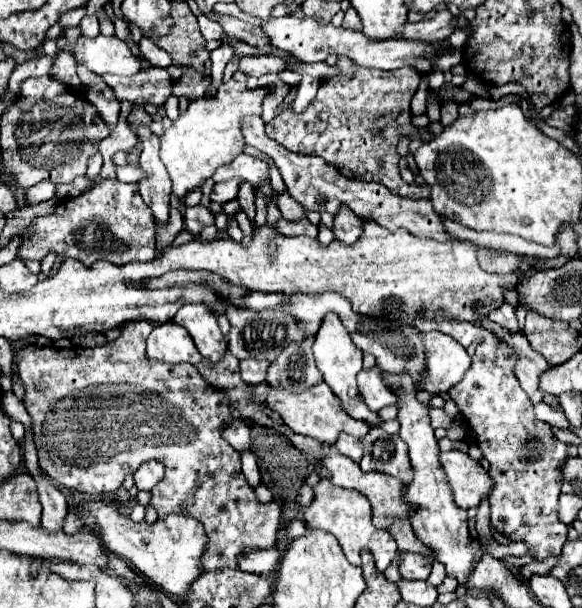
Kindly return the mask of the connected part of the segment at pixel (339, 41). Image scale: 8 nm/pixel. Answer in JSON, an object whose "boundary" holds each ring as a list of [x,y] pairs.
{"boundary":[[[272,17],[268,21],[260,23],[260,29],[270,37],[270,43],[278,49],[284,49],[288,53],[292,53],[294,57],[312,63],[312,61],[324,61],[330,53],[336,55],[346,55],[350,57],[354,63],[368,67],[368,69],[400,69],[402,65],[414,65],[418,67],[418,71],[426,73],[432,63],[438,59],[438,55],[442,53],[436,51],[432,45],[426,45],[422,41],[406,41],[406,39],[384,39],[384,41],[374,41],[370,37],[366,37],[360,31],[352,31],[352,29],[344,29],[344,27],[334,27],[332,23],[322,23],[318,17]]]}

